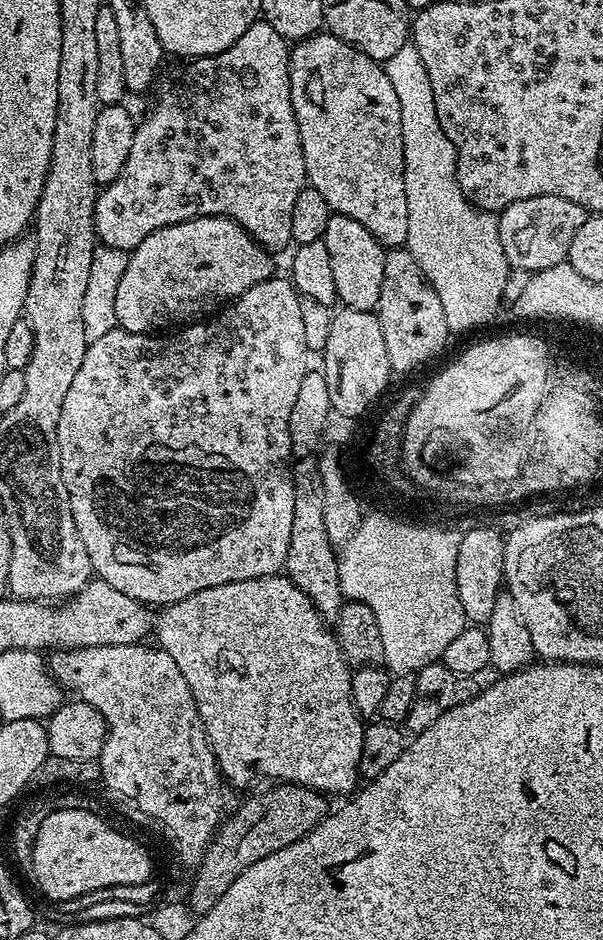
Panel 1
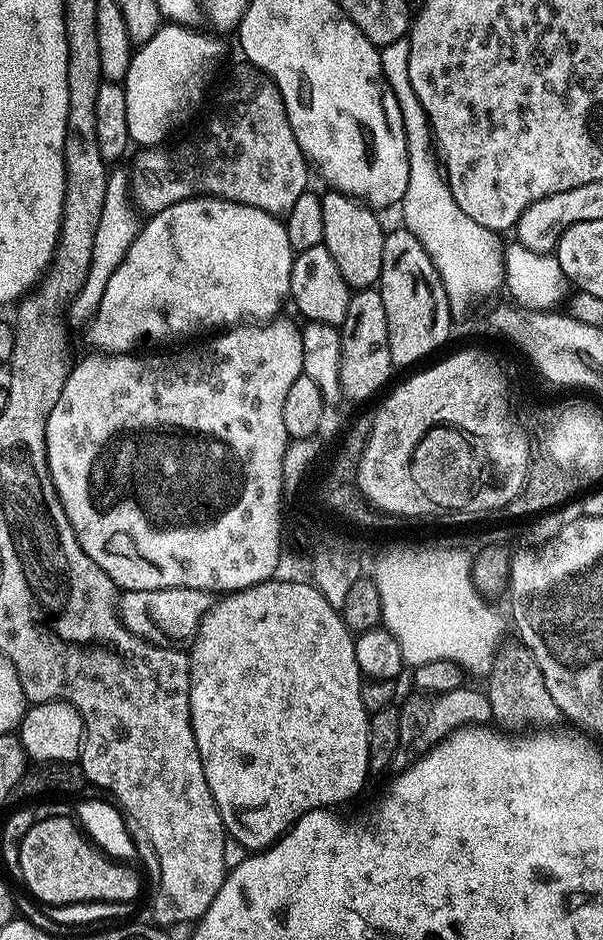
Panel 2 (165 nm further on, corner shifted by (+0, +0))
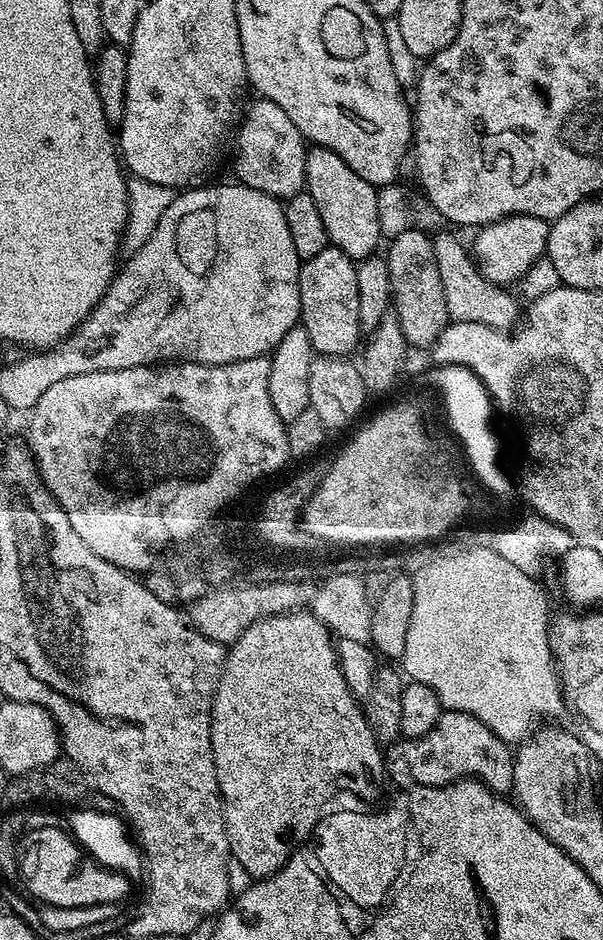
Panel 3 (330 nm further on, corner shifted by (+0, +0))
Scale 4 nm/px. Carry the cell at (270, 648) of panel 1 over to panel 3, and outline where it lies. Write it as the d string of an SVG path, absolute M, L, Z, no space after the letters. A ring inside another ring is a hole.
M311 610L283 612L277 616L262 618L251 624L227 649L224 671L220 673L220 682L216 685L216 697L212 700L212 753L220 794L224 797L228 850L232 858L242 862L243 868L252 876L253 881L265 880L267 876L274 875L288 861L289 856L303 845L300 843L304 839L307 841L313 835L317 819L322 812L320 784L332 784L336 792L358 794L377 790L379 780L383 781L386 776L382 746L374 738L357 697L350 694L350 686L346 686L346 678L342 678L334 637L328 631L328 627Z

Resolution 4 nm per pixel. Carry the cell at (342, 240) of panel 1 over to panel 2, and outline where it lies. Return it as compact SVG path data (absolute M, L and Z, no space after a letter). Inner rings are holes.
M325 191L322 202L322 226L324 227L324 248L330 250L338 270L349 289L359 290L379 285L382 274L382 246L386 228L380 225L375 211L367 204L347 196L344 192Z

